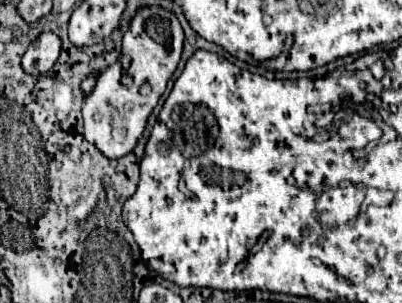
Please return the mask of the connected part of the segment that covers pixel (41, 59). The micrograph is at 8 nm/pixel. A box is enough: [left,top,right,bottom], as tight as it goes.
[21,33,61,75]

